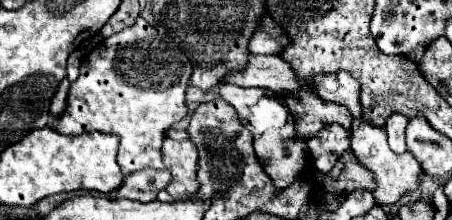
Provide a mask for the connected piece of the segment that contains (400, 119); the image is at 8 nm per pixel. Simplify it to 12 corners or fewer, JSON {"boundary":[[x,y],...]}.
{"boundary":[[393,114],[385,122],[389,146],[397,154],[407,150],[409,120]]}

